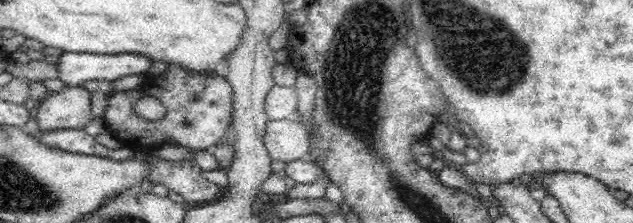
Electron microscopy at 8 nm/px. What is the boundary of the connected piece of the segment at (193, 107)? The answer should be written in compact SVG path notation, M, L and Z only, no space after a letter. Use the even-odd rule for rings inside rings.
M171 66L164 74L157 75L142 84L139 89L130 91L115 92L109 97L109 106L103 118L107 131L118 139L123 147L131 151L150 152L158 145L177 145L180 147L188 147L194 151L209 150L214 147L219 140L224 139L228 128L232 126L232 92L233 89L226 79L221 78L214 73L212 76L195 76L180 66ZM144 96L155 96L166 108L164 116L158 120L149 120L141 117L132 109L132 106Z

